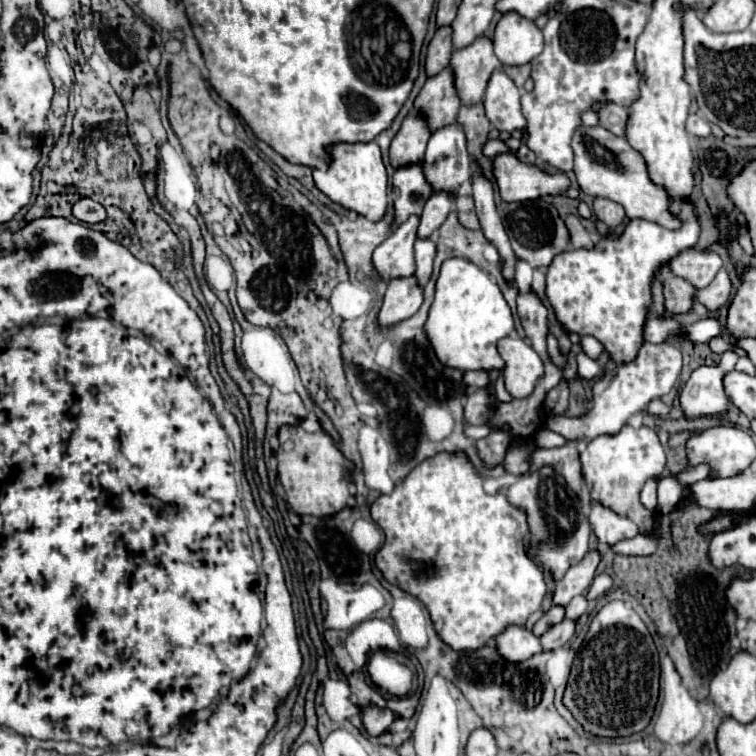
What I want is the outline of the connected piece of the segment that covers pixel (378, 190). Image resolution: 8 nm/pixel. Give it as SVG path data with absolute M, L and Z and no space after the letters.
M339 143L331 147L331 165L327 173L319 173L315 169L315 185L323 191L331 201L339 203L345 209L357 211L369 221L381 221L387 213L387 169L383 165L381 151L377 143Z

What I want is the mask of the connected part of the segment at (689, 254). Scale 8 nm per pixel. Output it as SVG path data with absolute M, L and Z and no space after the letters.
M687 249L671 259L671 269L675 275L691 281L693 287L707 287L717 271L723 267L723 261L713 251L697 251Z

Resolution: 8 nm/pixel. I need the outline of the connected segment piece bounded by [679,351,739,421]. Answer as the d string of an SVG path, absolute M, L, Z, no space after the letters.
M725 351L717 365L701 365L691 373L679 395L685 419L725 415L729 411L731 399L725 393L723 377L735 369L737 359L733 351Z

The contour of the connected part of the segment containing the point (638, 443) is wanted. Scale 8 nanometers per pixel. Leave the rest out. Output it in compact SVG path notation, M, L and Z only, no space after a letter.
M625 425L615 435L599 435L585 445L585 451L581 451L581 465L593 501L601 501L605 507L611 507L619 515L633 519L639 525L641 533L647 533L655 527L653 511L645 509L639 503L639 491L645 481L659 479L667 465L667 453L655 429L645 425L639 429Z

